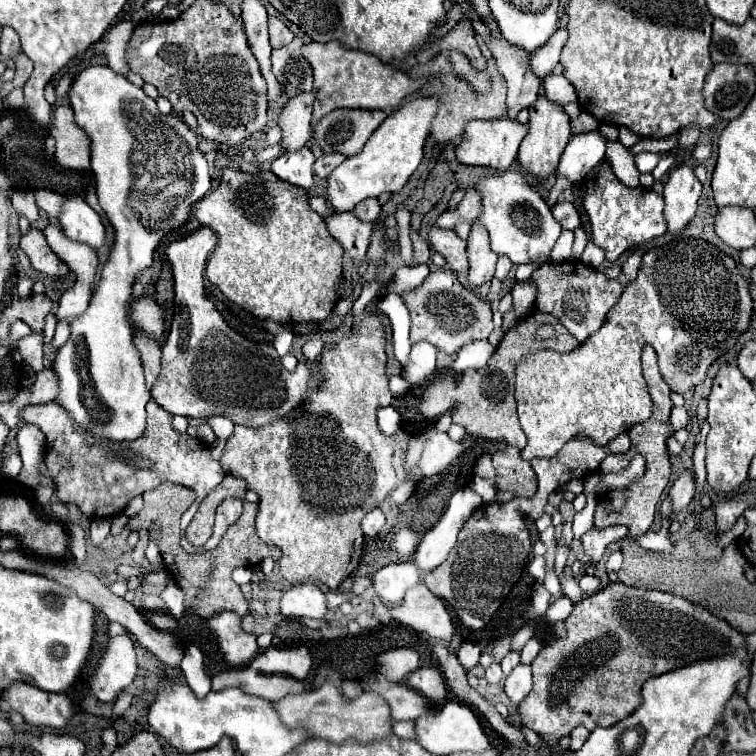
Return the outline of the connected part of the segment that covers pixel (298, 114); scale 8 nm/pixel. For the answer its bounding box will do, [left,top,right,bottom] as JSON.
[278,91,314,151]

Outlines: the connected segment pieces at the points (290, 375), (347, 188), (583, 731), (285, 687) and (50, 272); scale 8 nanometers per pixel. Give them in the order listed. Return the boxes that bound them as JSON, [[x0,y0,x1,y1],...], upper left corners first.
[[152,227,320,427],[328,97,440,211],[570,727,590,751],[220,669,304,701],[18,227,68,277]]

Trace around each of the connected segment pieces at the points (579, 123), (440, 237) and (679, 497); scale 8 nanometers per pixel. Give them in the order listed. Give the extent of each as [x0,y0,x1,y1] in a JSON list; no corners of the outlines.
[[572,111,598,135],[428,227,468,273],[668,471,696,513]]

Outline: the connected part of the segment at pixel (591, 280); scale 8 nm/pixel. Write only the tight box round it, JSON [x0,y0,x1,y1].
[530,251,644,343]

